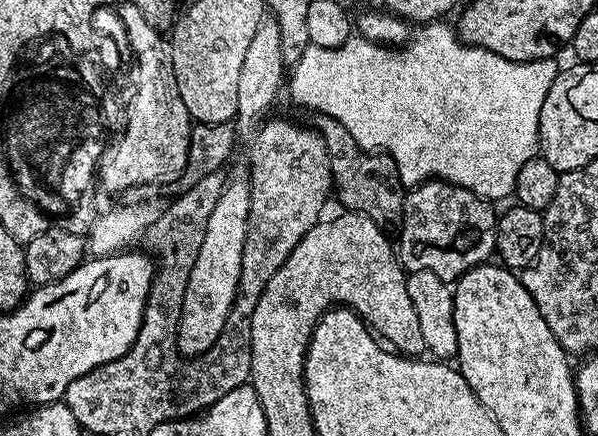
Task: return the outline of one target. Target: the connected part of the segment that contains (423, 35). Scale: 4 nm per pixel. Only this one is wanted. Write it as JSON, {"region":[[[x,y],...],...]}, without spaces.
{"region":[[[439,19],[427,21],[415,32],[414,38],[406,45],[389,47],[376,44],[372,40],[352,35],[348,40],[336,48],[322,48],[310,43],[305,48],[304,54],[291,66],[288,77],[288,93],[300,105],[310,109],[316,109],[336,119],[347,131],[347,133],[360,145],[361,150],[371,152],[383,152],[389,154],[397,165],[398,174],[405,188],[411,189],[421,185],[426,180],[437,179],[452,182],[453,185],[462,186],[472,191],[478,197],[486,201],[510,197],[514,192],[516,177],[520,169],[528,159],[539,154],[538,131],[540,108],[544,105],[544,99],[552,87],[552,83],[560,72],[560,65],[557,60],[547,59],[545,61],[509,61],[500,55],[496,55],[487,49],[481,49],[475,45],[463,43],[453,24],[449,20]]]}

